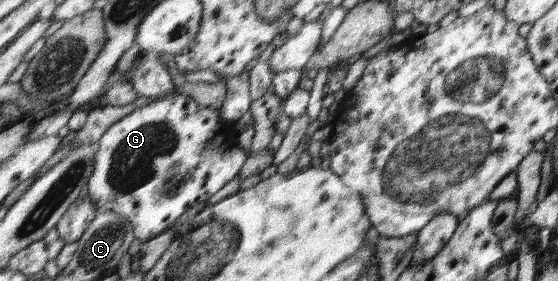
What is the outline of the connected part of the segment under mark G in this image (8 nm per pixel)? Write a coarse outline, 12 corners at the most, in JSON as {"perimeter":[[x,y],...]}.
{"perimeter":[[181,94],[147,103],[95,146],[89,195],[142,242],[211,198],[247,154],[235,123]]}

